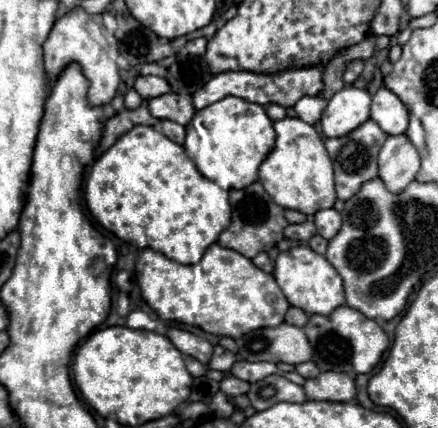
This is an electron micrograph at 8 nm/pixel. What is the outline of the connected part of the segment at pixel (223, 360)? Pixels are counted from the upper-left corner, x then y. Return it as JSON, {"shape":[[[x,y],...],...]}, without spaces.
{"shape":[[[216,346],[216,348],[214,348],[214,354],[212,354],[212,358],[210,358],[210,362],[206,364],[206,368],[208,368],[208,370],[228,372],[228,370],[232,368],[234,360],[236,360],[236,358],[234,358],[234,354],[232,354],[232,352],[224,350],[222,346]]]}

